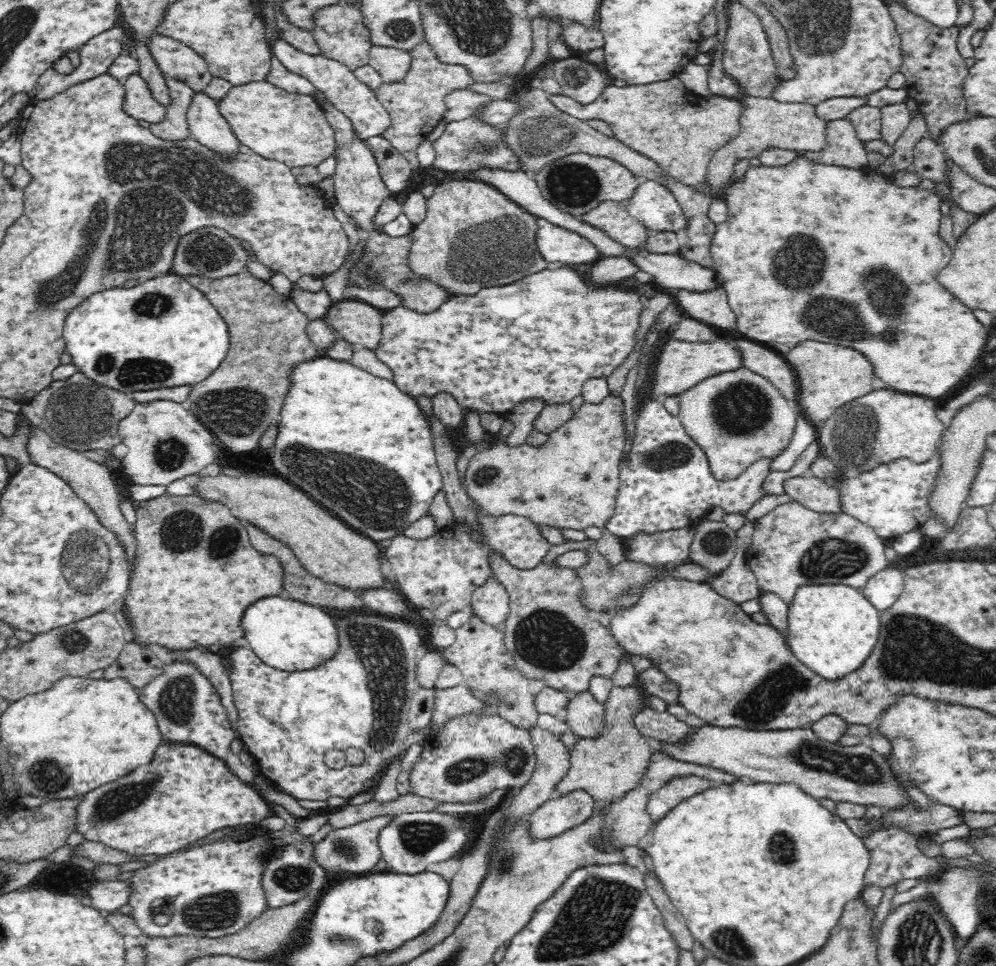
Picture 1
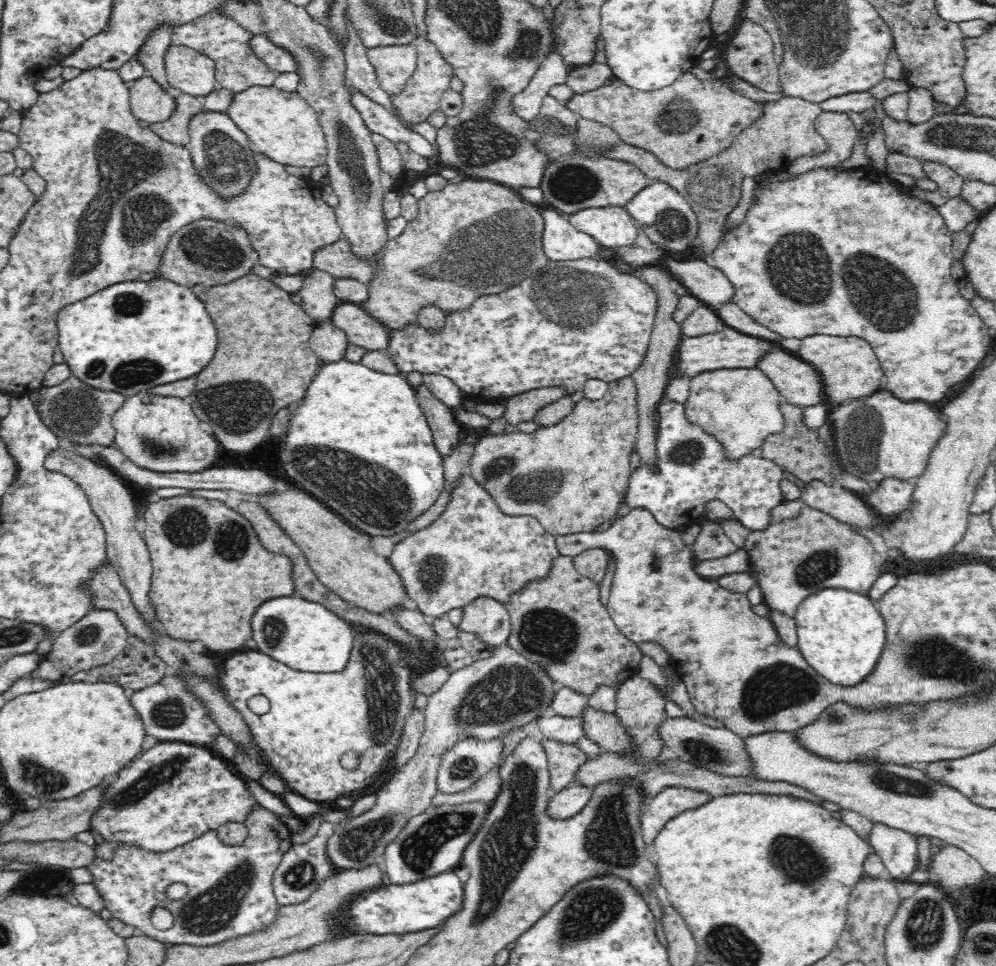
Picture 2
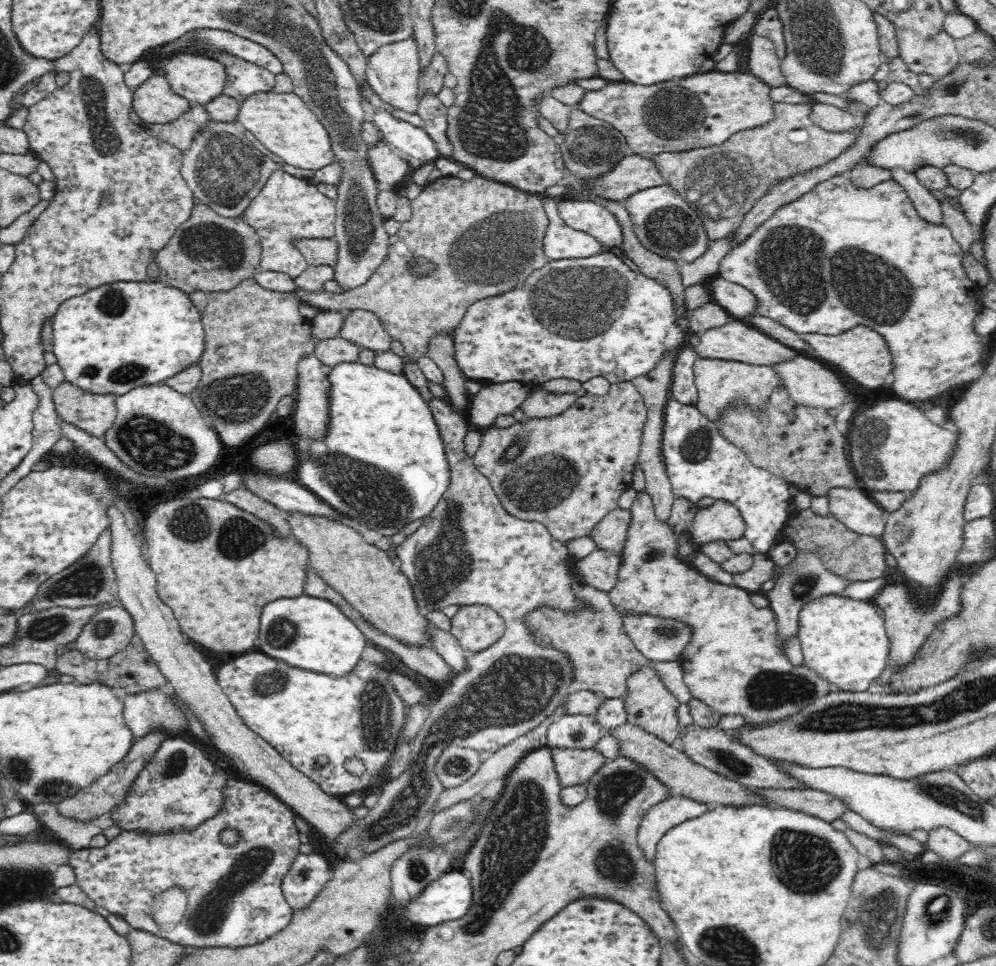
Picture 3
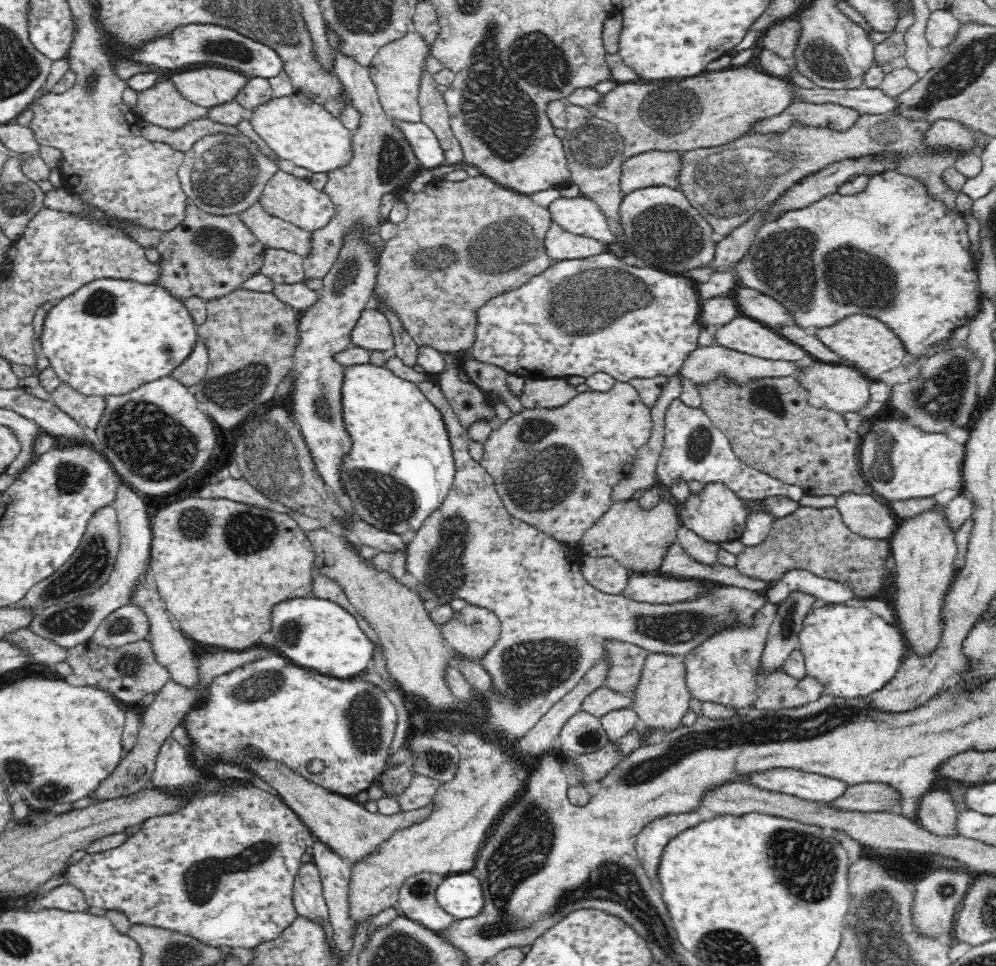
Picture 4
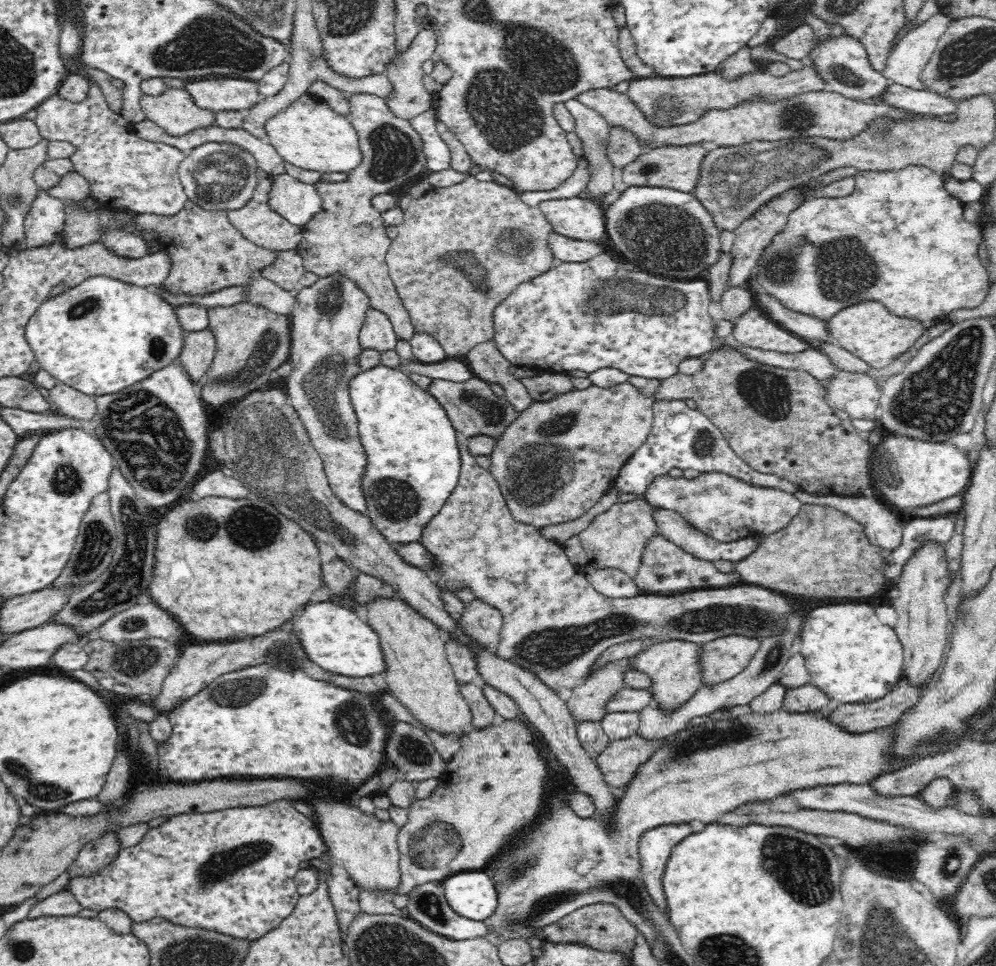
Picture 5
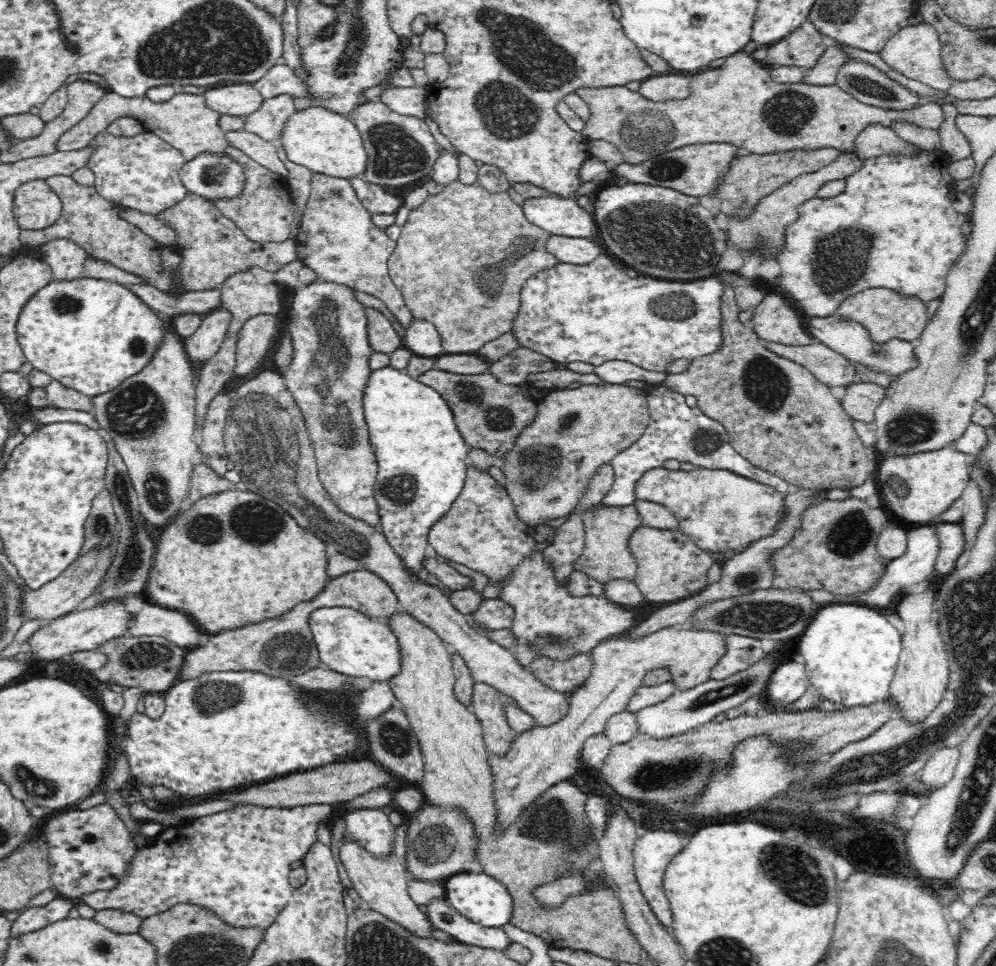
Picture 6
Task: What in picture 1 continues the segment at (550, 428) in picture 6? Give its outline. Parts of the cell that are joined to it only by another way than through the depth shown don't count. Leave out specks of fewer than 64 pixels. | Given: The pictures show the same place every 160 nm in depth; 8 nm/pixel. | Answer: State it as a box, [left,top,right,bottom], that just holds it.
[461,395,627,566]

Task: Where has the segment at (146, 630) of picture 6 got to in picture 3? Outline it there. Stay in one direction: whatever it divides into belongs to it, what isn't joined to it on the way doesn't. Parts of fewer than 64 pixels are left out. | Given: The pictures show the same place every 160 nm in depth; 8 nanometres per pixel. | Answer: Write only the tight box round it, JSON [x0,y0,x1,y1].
[68,606,134,660]

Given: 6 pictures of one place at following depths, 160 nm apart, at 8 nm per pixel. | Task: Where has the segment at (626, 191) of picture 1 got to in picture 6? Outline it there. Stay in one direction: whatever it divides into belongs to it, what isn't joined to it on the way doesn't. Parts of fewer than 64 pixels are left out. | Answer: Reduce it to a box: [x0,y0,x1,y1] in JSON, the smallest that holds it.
[615,143,740,196]

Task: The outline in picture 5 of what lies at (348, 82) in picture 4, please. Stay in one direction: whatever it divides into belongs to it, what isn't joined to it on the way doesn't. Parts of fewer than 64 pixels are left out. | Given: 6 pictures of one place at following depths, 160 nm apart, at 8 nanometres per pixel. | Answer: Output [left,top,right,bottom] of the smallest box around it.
[296,93,432,342]

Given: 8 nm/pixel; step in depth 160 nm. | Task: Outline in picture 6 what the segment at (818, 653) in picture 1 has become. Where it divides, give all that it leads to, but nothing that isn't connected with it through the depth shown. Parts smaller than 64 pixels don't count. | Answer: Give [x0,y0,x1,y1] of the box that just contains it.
[797,604,900,707]

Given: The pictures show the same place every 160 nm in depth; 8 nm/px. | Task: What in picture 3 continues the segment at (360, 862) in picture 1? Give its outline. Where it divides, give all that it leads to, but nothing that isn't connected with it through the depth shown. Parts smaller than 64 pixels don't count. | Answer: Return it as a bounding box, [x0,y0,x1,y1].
[331,397,579,860]

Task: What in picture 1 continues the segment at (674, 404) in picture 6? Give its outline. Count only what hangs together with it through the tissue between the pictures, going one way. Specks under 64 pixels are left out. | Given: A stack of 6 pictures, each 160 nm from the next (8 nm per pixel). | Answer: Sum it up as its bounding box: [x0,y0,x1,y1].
[605,400,772,539]

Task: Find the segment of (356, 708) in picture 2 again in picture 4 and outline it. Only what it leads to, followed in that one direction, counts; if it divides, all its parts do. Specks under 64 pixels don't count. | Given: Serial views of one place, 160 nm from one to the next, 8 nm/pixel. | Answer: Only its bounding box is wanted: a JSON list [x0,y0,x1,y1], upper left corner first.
[183,653,398,796]

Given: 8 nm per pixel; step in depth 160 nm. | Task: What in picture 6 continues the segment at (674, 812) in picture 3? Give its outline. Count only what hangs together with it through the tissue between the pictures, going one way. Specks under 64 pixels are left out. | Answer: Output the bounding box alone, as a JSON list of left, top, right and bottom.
[633,827,686,927]

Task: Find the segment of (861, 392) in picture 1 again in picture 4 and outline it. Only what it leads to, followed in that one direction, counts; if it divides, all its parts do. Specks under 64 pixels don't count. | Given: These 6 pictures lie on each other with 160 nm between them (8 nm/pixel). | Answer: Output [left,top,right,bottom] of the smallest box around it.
[812,314,907,381]

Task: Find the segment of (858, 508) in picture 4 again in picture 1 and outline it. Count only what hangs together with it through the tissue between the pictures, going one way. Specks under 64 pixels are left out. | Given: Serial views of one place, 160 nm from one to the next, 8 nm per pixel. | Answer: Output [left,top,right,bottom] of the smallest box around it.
[782,474,841,512]

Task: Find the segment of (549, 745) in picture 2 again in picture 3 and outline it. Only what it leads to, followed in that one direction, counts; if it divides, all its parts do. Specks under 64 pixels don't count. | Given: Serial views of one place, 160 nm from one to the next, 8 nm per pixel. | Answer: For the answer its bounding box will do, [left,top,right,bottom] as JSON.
[550,747,604,788]

